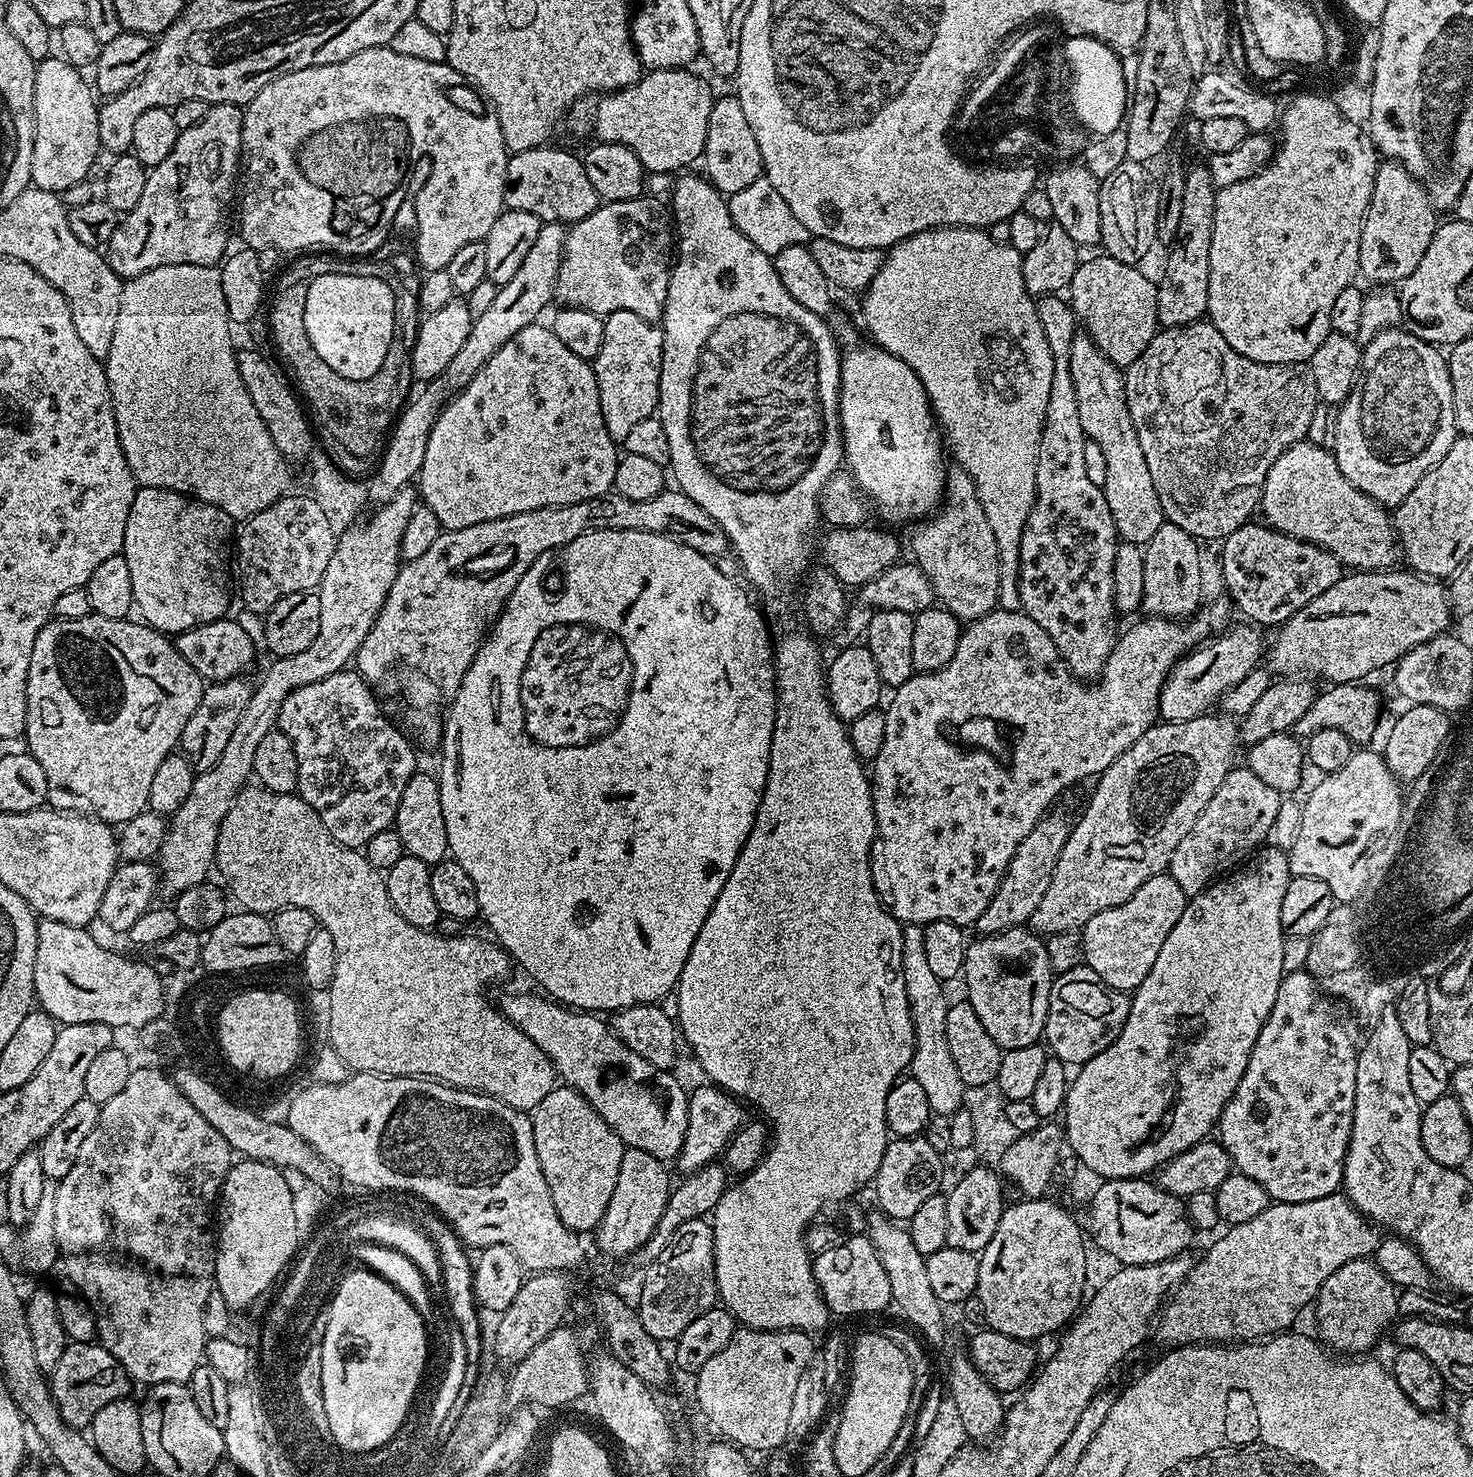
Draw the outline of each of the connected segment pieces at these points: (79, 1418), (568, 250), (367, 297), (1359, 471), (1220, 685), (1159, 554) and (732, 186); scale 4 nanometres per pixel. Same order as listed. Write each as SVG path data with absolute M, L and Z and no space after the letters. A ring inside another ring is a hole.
M68 1342L62 1351L58 1366L50 1375L52 1401L71 1428L87 1429L91 1425L94 1414L102 1410L102 1406L110 1406L110 1402L127 1397L130 1381L126 1370L99 1342L90 1344L73 1344Z
M651 194L634 200L610 200L601 203L584 220L567 229L562 266L558 270L555 299L570 308L590 310L599 316L608 316L618 310L630 310L638 318L656 322L663 317L670 274L674 263L674 221L669 209Z
M346 270L324 272L321 276L311 277L308 280L308 289L306 290L304 325L306 326L306 334L310 338L310 346L314 346L314 350L318 350L318 358L322 358L322 362L326 362L326 366L330 366L330 370L334 370L334 374L342 374L342 378L346 378L347 380L368 380L374 374L378 374L378 370L382 366L382 361L386 359L386 350L390 350L390 342L396 329L396 303L394 302L391 283L376 274L371 276L355 276Z
M1403 327L1385 328L1377 333L1360 353L1360 373L1352 383L1350 394L1339 405L1336 416L1336 448L1338 470L1346 474L1346 482L1358 486L1362 494L1392 510L1402 503L1406 494L1454 446L1457 430L1454 426L1454 394L1450 386L1450 370L1445 353L1437 345L1419 340Z
M1248 622L1235 626L1211 637L1203 646L1193 648L1187 656L1181 656L1172 672L1164 679L1164 689L1160 691L1160 715L1164 722L1192 720L1205 715L1212 703L1219 701L1246 674L1261 663L1266 652L1266 640L1259 627Z
M1165 523L1158 534L1143 545L1145 577L1143 579L1143 611L1152 618L1188 618L1201 607L1200 591L1204 576L1200 573L1200 548L1196 537L1182 526Z
M717 95L710 110L710 126L706 134L706 146L702 157L706 178L725 197L733 196L738 190L746 190L750 182L764 175L762 150L758 150L758 141L754 139L754 130L746 122L739 95Z

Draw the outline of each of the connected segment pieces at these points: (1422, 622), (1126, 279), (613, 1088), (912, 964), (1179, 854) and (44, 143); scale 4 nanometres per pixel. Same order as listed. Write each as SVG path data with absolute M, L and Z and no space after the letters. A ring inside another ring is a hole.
M1352 570L1352 571L1349 571L1347 574L1341 575L1340 580L1338 582L1334 582L1334 586L1330 586L1330 590L1326 590L1326 594L1318 594L1318 598L1314 598L1311 602L1309 602L1309 604L1307 604L1306 606L1302 606L1302 610L1298 610L1297 612L1295 612L1294 615L1291 616L1290 619L1285 620L1283 624L1279 625L1277 632L1280 632L1280 633L1277 634L1276 641L1274 641L1273 644L1271 641L1270 647L1267 649L1267 652L1266 652L1267 667L1271 669L1271 671L1275 673L1277 677L1280 677L1280 678L1296 678L1296 677L1299 677L1301 674L1306 674L1302 672L1312 671L1314 675L1321 676L1322 679L1328 680L1324 682L1331 682L1332 684L1350 684L1353 682L1363 681L1360 679L1362 679L1363 676L1370 675L1371 672L1375 670L1375 668L1384 668L1387 666L1387 664L1388 664L1388 667L1395 665L1396 661L1402 659L1402 657L1404 657L1405 654L1407 654L1410 650L1414 650L1414 646L1418 646L1422 642L1426 642L1427 640L1429 640L1430 638L1434 638L1435 636L1447 633L1449 631L1448 616L1450 617L1450 601L1448 599L1448 594L1447 594L1445 585L1443 583L1437 582L1435 579L1429 578L1427 576L1419 575L1411 570L1403 570L1404 572L1396 572L1396 571L1397 570L1377 570L1374 572L1361 572L1359 570Z
M1098 254L1089 260L1081 260L1070 285L1070 303L1075 319L1092 337L1098 350L1102 350L1102 354L1106 354L1106 358L1117 366L1127 366L1136 361L1158 331L1158 284L1140 270L1135 264L1118 262L1118 258Z
M512 992L509 996L504 996L498 1000L498 1007L504 1016L510 1022L514 1022L514 1026L518 1026L518 1030L522 1030L522 1034L526 1034L526 1038L530 1038L530 1042L534 1042L546 1053L552 1060L552 1065L556 1068L556 1075L567 1087L573 1088L578 1094L582 1094L586 1098L586 1102L590 1102L590 1106L594 1106L594 1110L598 1110L598 1114L608 1123L611 1128L616 1131L621 1140L629 1148L637 1148L638 1150L646 1150L646 1154L654 1154L654 1158L665 1162L675 1161L678 1153L682 1150L684 1139L686 1138L686 1114L688 1113L688 1092L678 1081L672 1077L673 1073L667 1068L659 1068L650 1062L646 1062L646 1058L642 1058L642 1054L634 1054L634 1050L630 1050L630 1046L626 1046L616 1037L615 1032L607 1023L604 1024L599 1015L589 1014L579 1010L569 1010L565 1005L549 998L547 995L539 994L535 996L532 992Z
M904 924L904 981L908 995L908 1007L912 1010L914 1022L914 1054L910 1065L910 1076L922 1086L931 1111L937 1116L949 1118L961 1111L964 1103L964 1083L958 1066L954 1066L954 1057L950 1055L950 1046L946 1043L946 1014L949 1004L944 997L944 985L930 971L926 959L924 925Z
M1229 774L1222 786L1214 790L1214 798L1206 802L1194 826L1190 826L1190 834L1178 842L1168 863L1167 871L1189 898L1204 891L1217 878L1231 873L1245 858L1251 857L1267 841L1264 839L1271 834L1280 816L1282 796L1274 790L1274 786L1266 786L1262 778L1251 774L1236 775Z
M63 58L41 60L36 65L36 133L32 154L32 184L57 194L74 186L74 182L88 180L88 171L96 155L102 152L98 138L98 100L89 81L87 84L80 76L83 76L81 69L75 68Z

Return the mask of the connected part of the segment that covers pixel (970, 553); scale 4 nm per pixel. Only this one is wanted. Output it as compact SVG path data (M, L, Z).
M954 466L945 473L944 494L938 509L913 528L913 559L931 582L935 599L961 622L971 622L995 611L1000 595L997 543L967 471Z

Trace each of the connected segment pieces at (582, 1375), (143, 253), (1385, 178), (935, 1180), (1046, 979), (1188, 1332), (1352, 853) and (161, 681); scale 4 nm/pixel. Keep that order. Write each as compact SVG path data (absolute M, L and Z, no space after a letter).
M561 1326L553 1330L552 1333L549 1334L548 1337L544 1341L540 1341L537 1343L536 1346L524 1358L520 1360L519 1363L515 1365L511 1370L512 1377L509 1378L508 1381L506 1381L507 1387L509 1387L513 1391L514 1398L519 1398L520 1396L527 1397L531 1400L540 1400L544 1401L545 1403L549 1404L555 1404L558 1410L563 1409L565 1407L565 1403L567 1400L576 1400L579 1398L580 1395L587 1393L590 1388L590 1372L589 1369L586 1367L586 1360L584 1364L584 1352L582 1349L580 1349L580 1340L578 1337L575 1336L574 1333L571 1332L570 1329L568 1329L568 1326Z
M214 104L209 107L202 122L181 131L180 137L174 142L174 150L166 154L166 159L158 162L156 168L149 171L146 190L142 190L138 206L127 212L108 239L106 259L114 274L124 280L133 280L138 274L146 274L146 270L167 264L216 266L223 261L229 251L228 203L231 200L233 203L234 189L242 172L243 121L241 109L237 105Z
M1385 159L1377 167L1372 201L1364 216L1359 275L1376 284L1372 286L1396 286L1414 274L1438 227L1436 216L1437 209L1432 207L1424 187L1406 171L1403 164Z
M904 1134L901 1140L889 1139L886 1150L882 1154L882 1166L878 1166L874 1189L876 1188L876 1204L883 1215L894 1222L906 1222L926 1202L926 1198L937 1195L941 1191L940 1179L944 1176L944 1160L940 1152L920 1134Z
M1024 926L975 939L966 950L962 973L968 987L967 1003L974 1006L986 1034L1001 1050L1037 1043L1044 1034L1054 979L1044 940Z
M1337 1194L1327 1196L1326 1198L1314 1198L1314 1202L1294 1202L1293 1204L1282 1204L1279 1202L1269 1203L1258 1218L1250 1218L1250 1222L1233 1224L1227 1229L1225 1236L1220 1236L1208 1248L1208 1253L1199 1261L1193 1263L1192 1269L1184 1275L1184 1281L1177 1284L1172 1289L1167 1300L1164 1301L1159 1313L1158 1319L1154 1324L1154 1340L1161 1344L1161 1349L1171 1350L1174 1348L1186 1348L1189 1344L1242 1344L1245 1342L1259 1342L1267 1337L1276 1335L1277 1332L1287 1332L1293 1327L1292 1324L1300 1316L1300 1311L1304 1307L1311 1305L1315 1301L1316 1295L1320 1293L1322 1282L1338 1270L1338 1266L1346 1266L1346 1262L1351 1260L1363 1260L1371 1257L1375 1253L1382 1239L1382 1232L1377 1225L1373 1224L1367 1216L1364 1216L1349 1202L1347 1196Z
M1353 751L1350 762L1342 766L1342 770L1327 773L1324 780L1308 796L1304 809L1300 812L1300 829L1292 840L1292 848L1287 849L1288 870L1292 876L1309 876L1326 882L1332 891L1333 901L1348 901L1358 895L1362 871L1358 862L1358 854L1364 853L1367 843L1375 834L1395 830L1393 825L1399 808L1396 788L1389 780L1390 769L1386 766L1383 755L1379 751Z
M95 614L86 618L74 618L62 620L53 618L49 620L42 630L38 630L38 638L34 638L34 654L30 654L30 670L28 671L28 685L26 686L26 698L28 709L26 710L26 730L24 736L28 744L27 751L42 766L42 774L46 774L46 786L48 787L47 803L51 807L62 812L74 812L85 816L94 816L103 820L109 826L125 824L130 818L134 818L140 812L148 808L150 798L150 785L154 782L154 774L166 758L177 751L182 730L186 722L190 722L190 714L198 710L198 702L202 698L206 687L203 676L178 654L175 643L165 633L152 628L148 624L136 618L102 618Z

